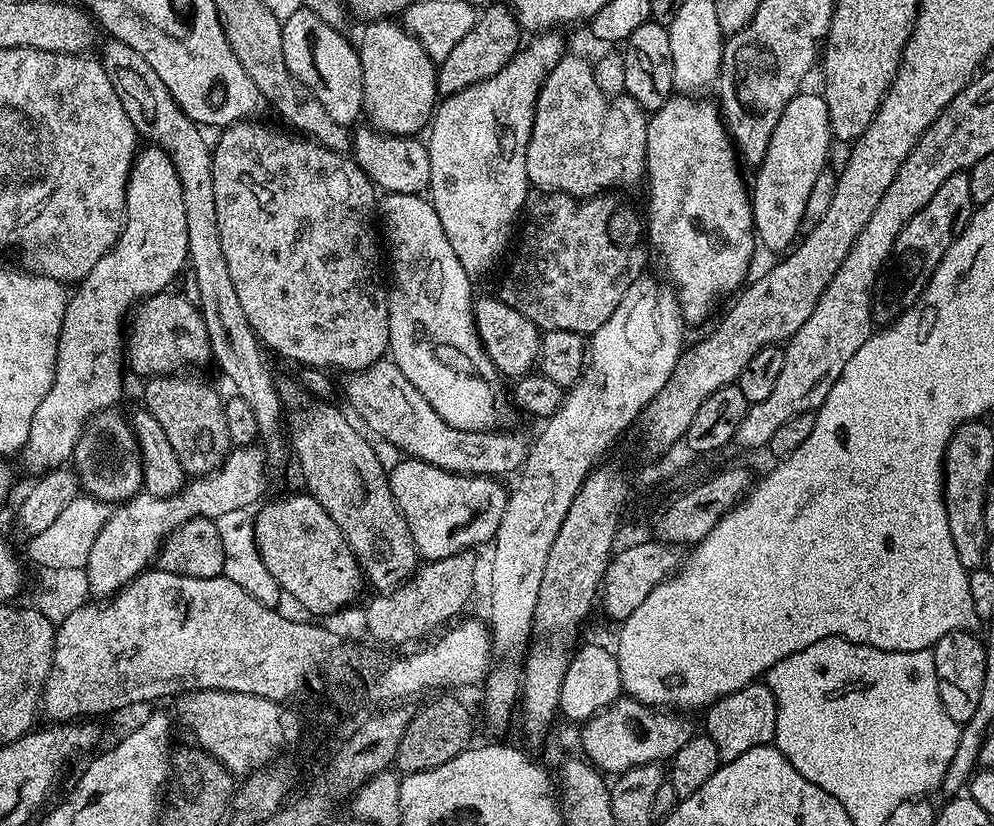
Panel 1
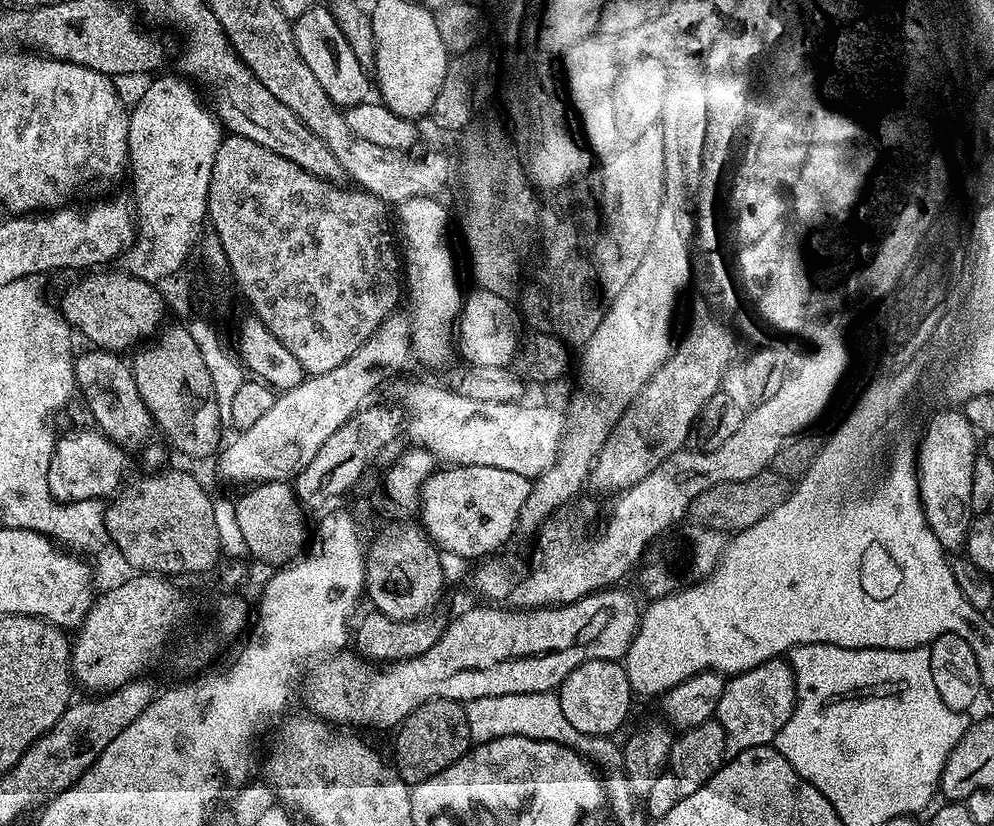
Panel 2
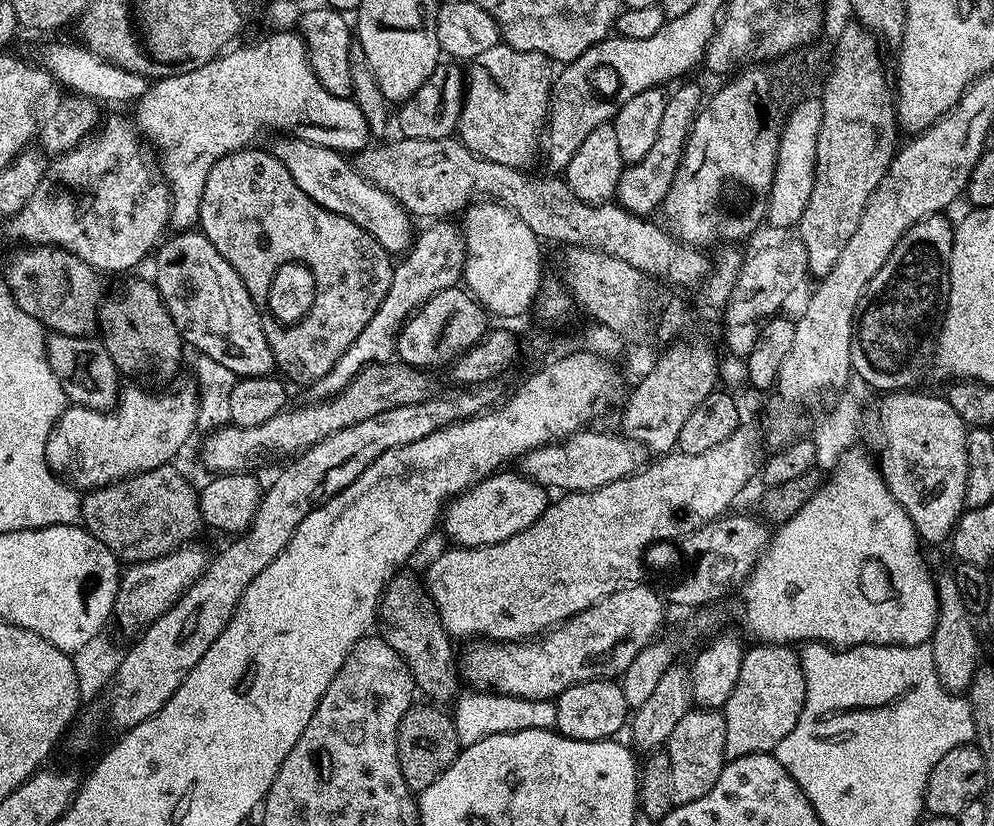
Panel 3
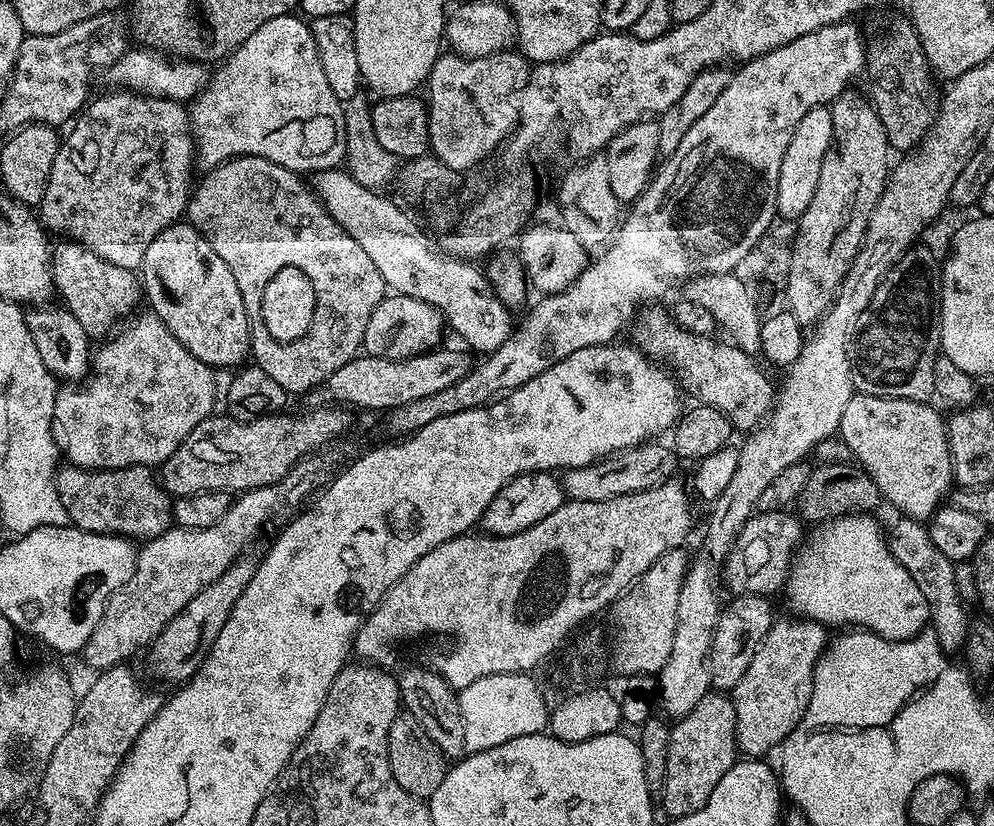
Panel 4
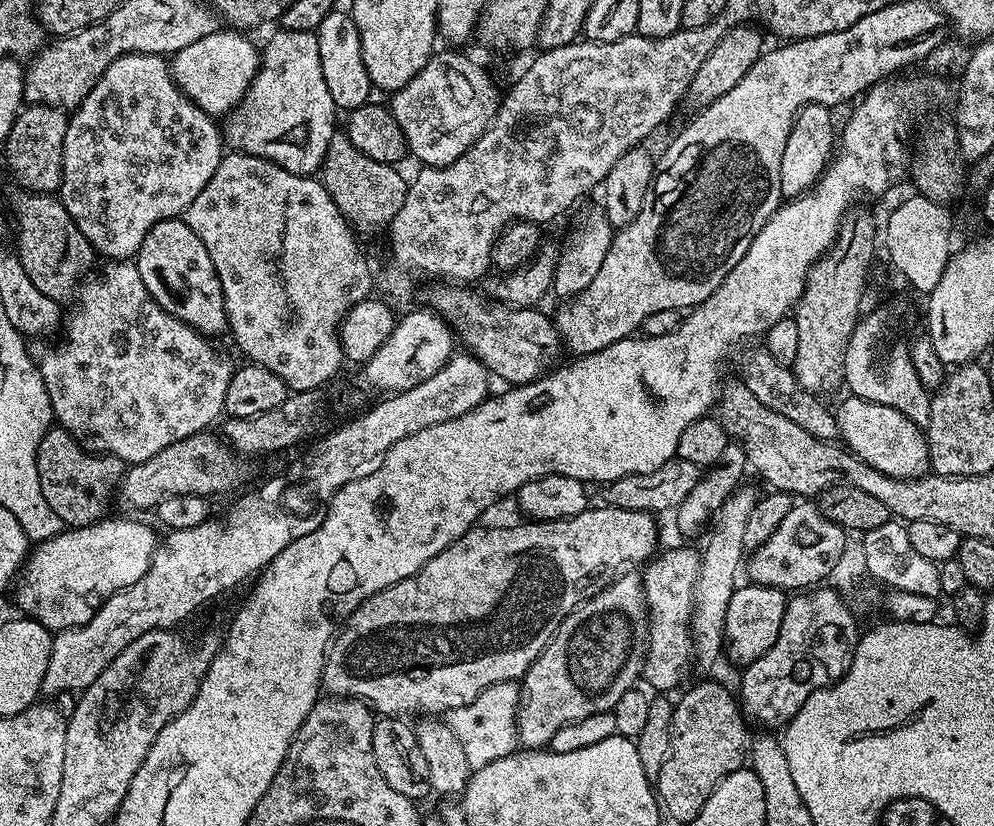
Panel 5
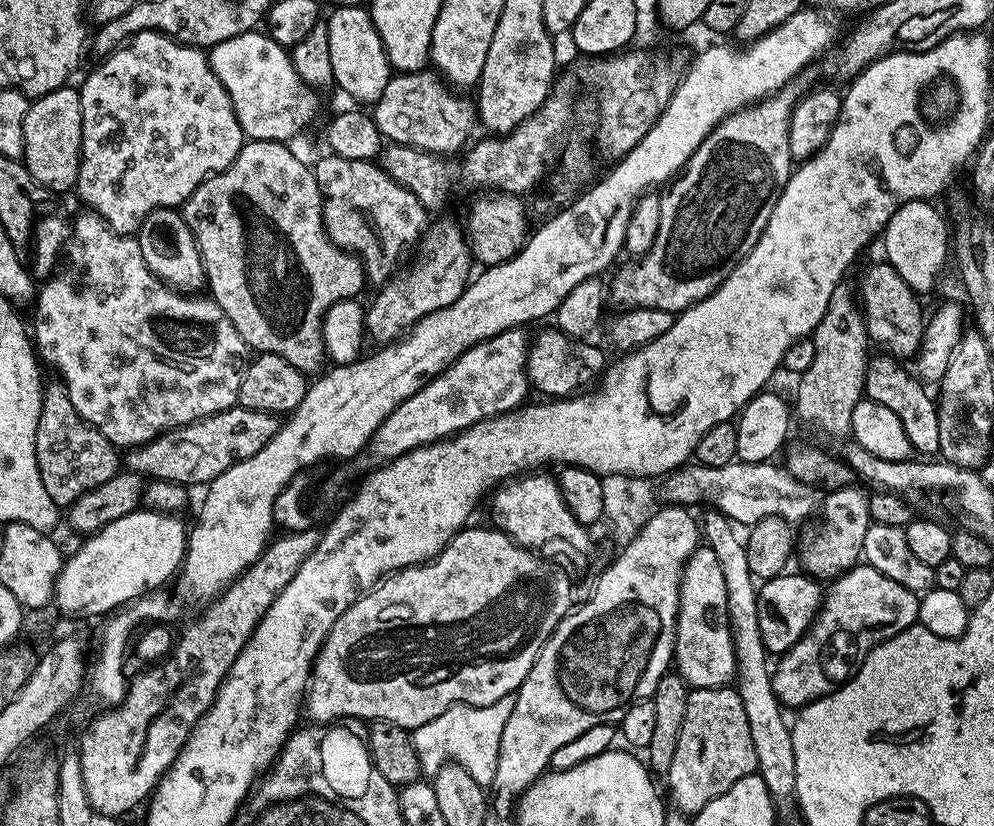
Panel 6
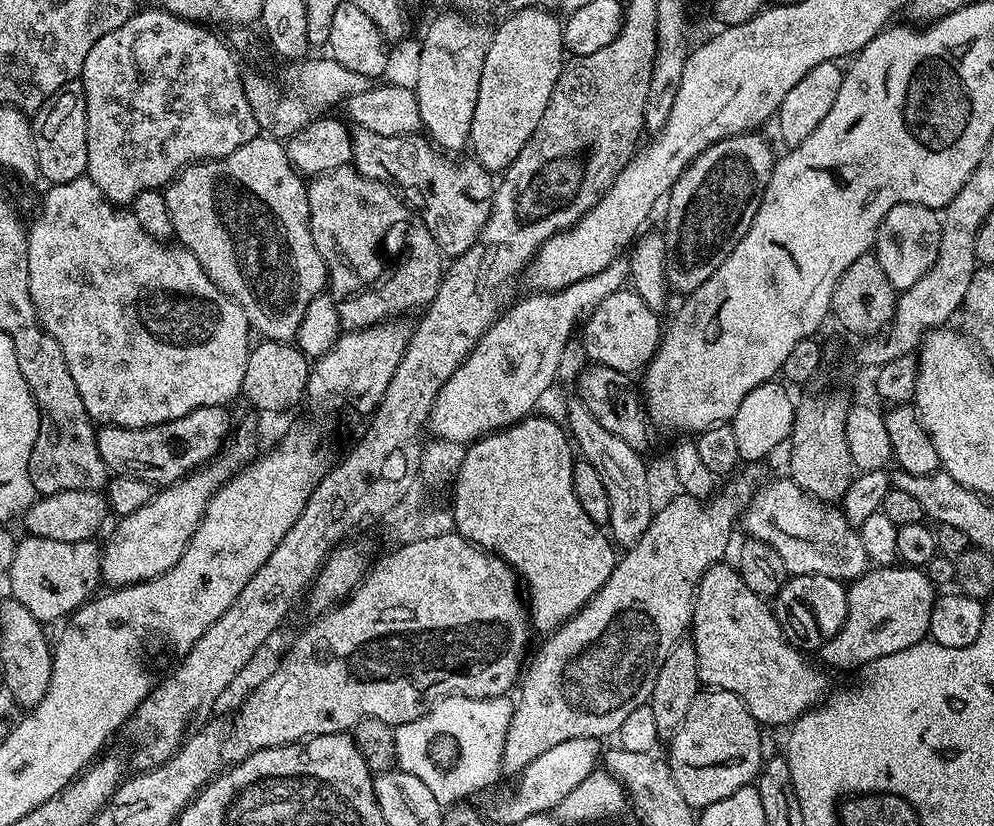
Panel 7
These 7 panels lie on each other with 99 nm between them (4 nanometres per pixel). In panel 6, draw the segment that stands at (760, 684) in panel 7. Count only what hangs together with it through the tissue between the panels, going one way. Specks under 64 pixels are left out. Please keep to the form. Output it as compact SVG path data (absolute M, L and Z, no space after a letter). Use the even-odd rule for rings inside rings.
M707 546L696 549L690 559L684 563L684 572L680 575L680 605L676 611L676 644L674 647L674 672L681 676L689 689L693 688L723 688L731 685L736 679L736 655L732 645L732 629L728 626L728 595L726 594L726 580L722 578L722 566L718 562L718 557L714 555L714 550Z

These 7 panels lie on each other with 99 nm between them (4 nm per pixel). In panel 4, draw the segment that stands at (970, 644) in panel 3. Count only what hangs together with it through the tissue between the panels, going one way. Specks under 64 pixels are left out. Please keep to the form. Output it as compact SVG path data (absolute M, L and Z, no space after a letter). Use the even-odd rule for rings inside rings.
M900 518L900 521L886 532L886 543L890 554L906 568L906 574L918 582L918 590L928 603L930 613L930 628L936 633L938 642L949 654L956 654L964 647L964 639L968 636L970 615L966 609L965 601L960 599L958 586L954 586L954 570L956 564L934 542L930 542L927 527L919 520ZM956 652L956 653L955 653Z

